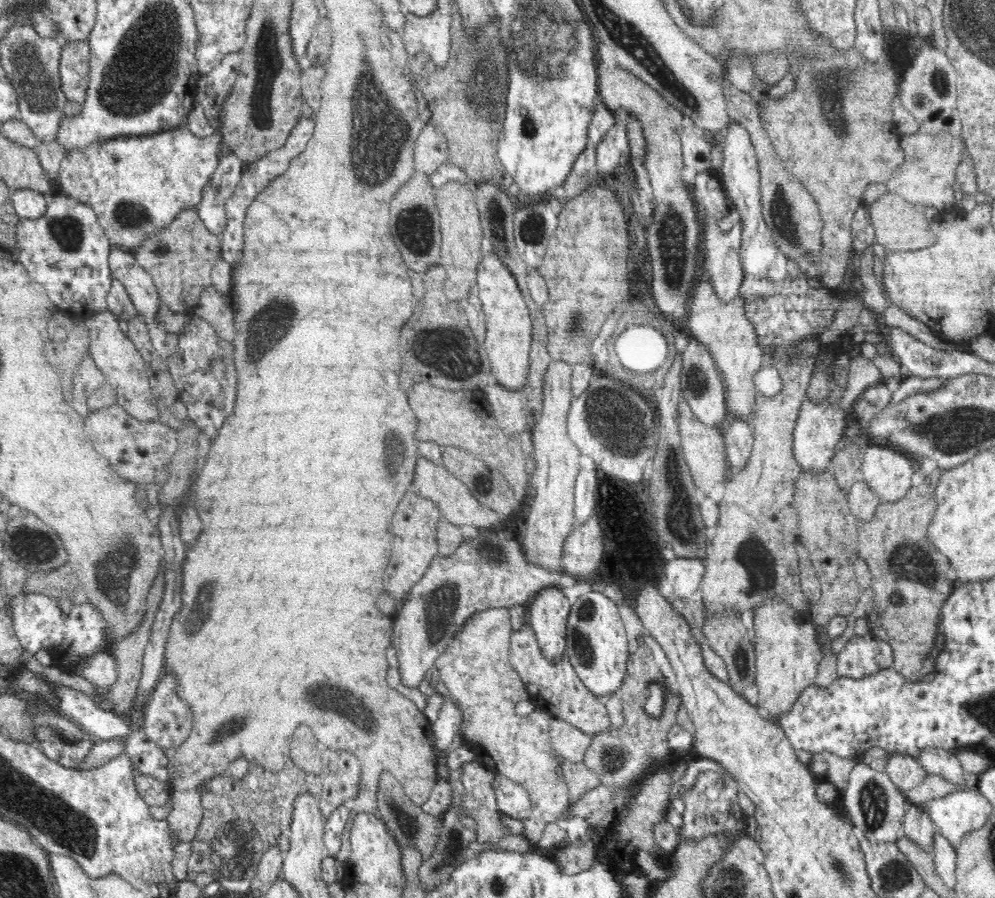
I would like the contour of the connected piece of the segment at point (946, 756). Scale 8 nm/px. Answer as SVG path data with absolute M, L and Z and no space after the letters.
M922 748L918 759L927 774L937 774L949 780L955 791L978 787L979 775L964 771L953 752L941 748Z

